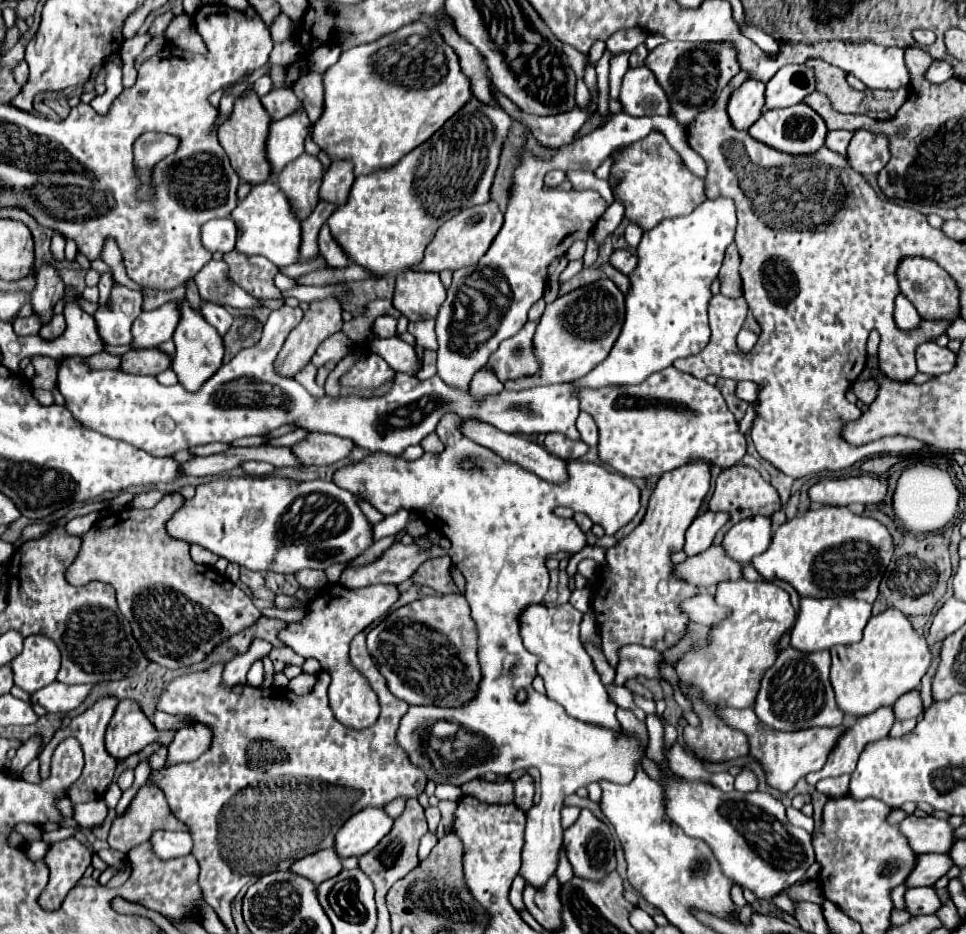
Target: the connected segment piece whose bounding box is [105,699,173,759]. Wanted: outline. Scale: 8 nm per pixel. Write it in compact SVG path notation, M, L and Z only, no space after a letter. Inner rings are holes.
M121 699L105 733L105 747L115 759L125 759L143 751L149 743L165 743L173 739L173 731L157 731L135 699Z

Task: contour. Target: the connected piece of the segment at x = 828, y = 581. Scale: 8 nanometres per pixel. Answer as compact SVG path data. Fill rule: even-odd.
M819 507L783 523L773 533L767 551L751 563L763 579L771 581L777 575L777 579L795 587L801 597L857 599L859 587L859 599L873 603L891 555L893 539L877 519L855 515L847 507Z

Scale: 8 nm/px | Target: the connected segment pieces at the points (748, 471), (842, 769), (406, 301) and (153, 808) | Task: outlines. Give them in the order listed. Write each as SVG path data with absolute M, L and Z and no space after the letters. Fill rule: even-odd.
M735 465L735 467L729 467L725 471L721 471L721 475L717 477L717 485L715 485L715 493L711 495L709 499L708 508L711 511L729 511L731 513L731 521L715 535L713 539L713 545L719 545L721 539L723 539L723 533L747 519L747 517L755 517L755 515L763 515L763 517L771 517L775 511L781 509L781 499L779 499L779 493L775 487L771 487L761 475L759 471L755 471L753 467L745 467L745 465Z
M881 707L867 717L859 717L851 725L851 729L847 729L843 733L843 737L837 741L835 749L831 751L831 755L827 759L827 767L823 767L817 773L809 773L805 777L805 781L809 785L817 785L825 777L839 777L845 773L853 773L861 751L869 743L887 737L893 723L895 723L895 717L893 717L891 707Z
M407 271L397 275L393 307L409 321L431 319L445 301L445 287L437 273Z
M145 783L137 795L133 797L131 805L127 807L127 811L119 817L115 817L115 821L111 823L111 829L109 829L109 847L111 849L117 849L121 853L129 853L133 847L139 847L141 843L149 841L151 835L155 831L187 831L175 817L173 813L169 811L169 805L161 793L161 789L155 789L155 785L149 785Z

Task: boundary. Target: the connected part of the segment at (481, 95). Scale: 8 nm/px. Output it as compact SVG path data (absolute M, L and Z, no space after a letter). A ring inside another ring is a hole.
M445 21L439 23L439 33L443 35L445 43L455 49L459 63L461 63L461 71L471 81L473 95L483 103L491 103L489 75L487 75L487 65L483 63L483 57L479 57L479 53L473 49L473 45L463 41L463 37L459 37L459 33L455 33L455 29L451 25L447 25Z

